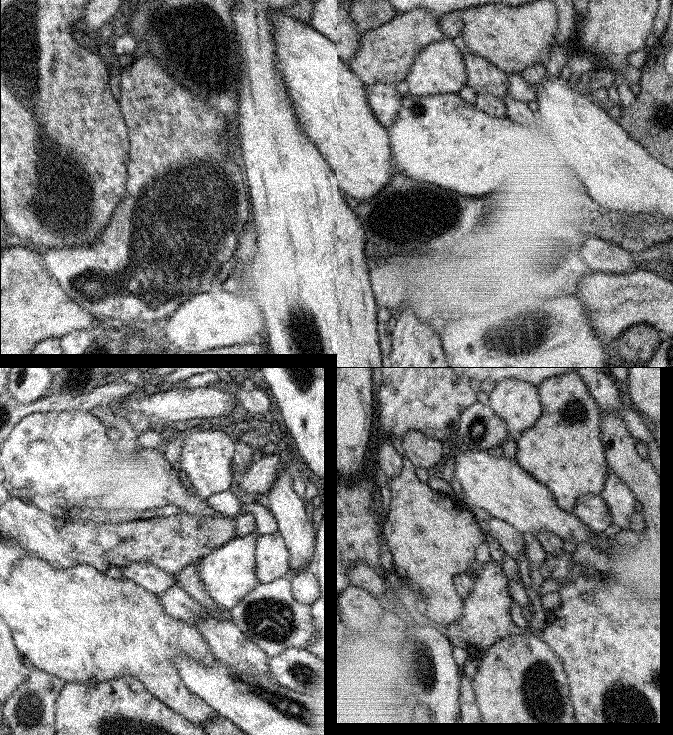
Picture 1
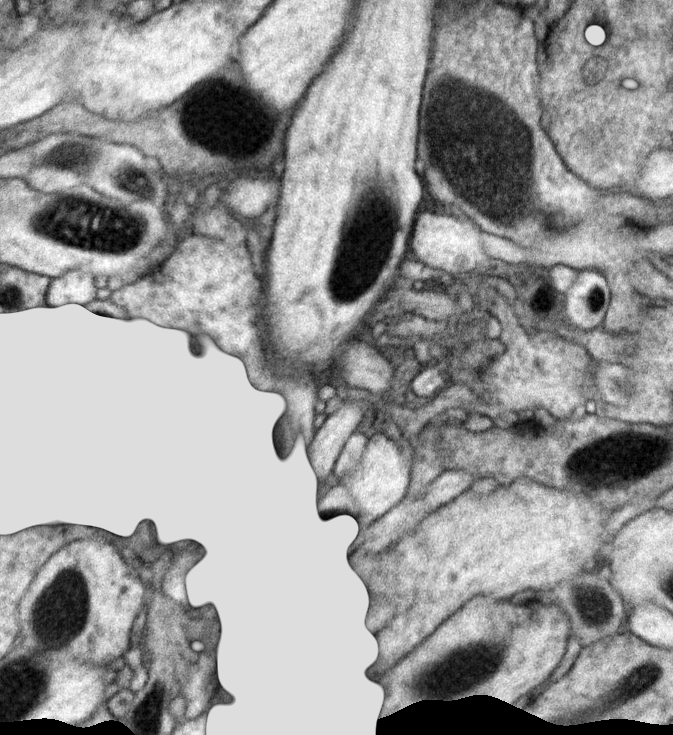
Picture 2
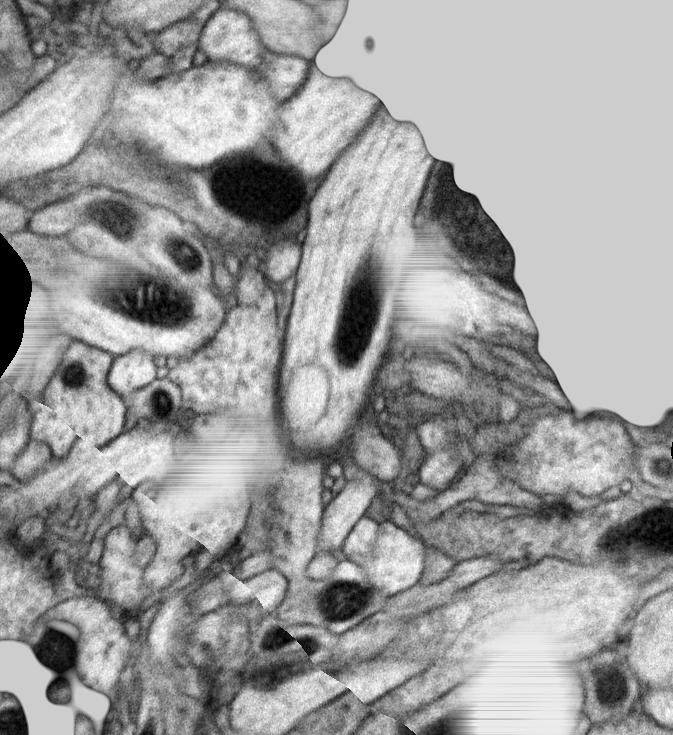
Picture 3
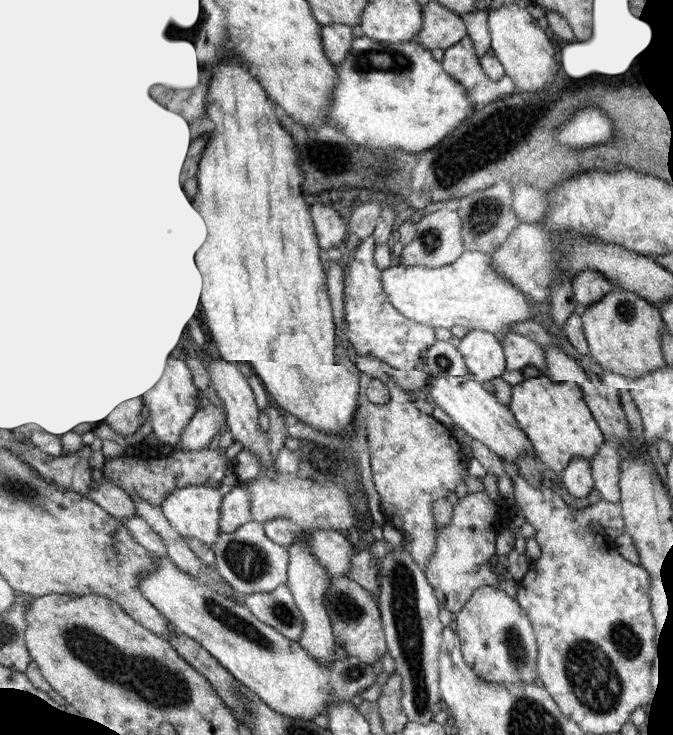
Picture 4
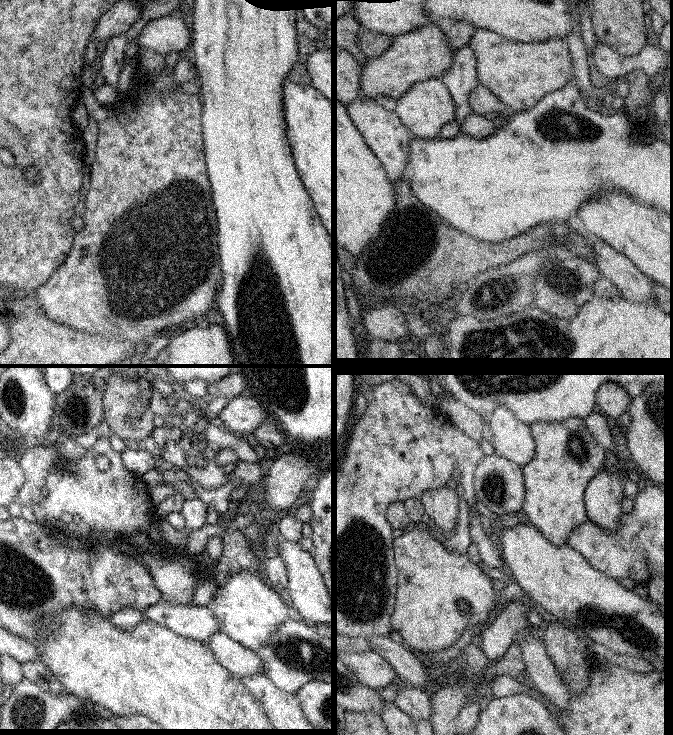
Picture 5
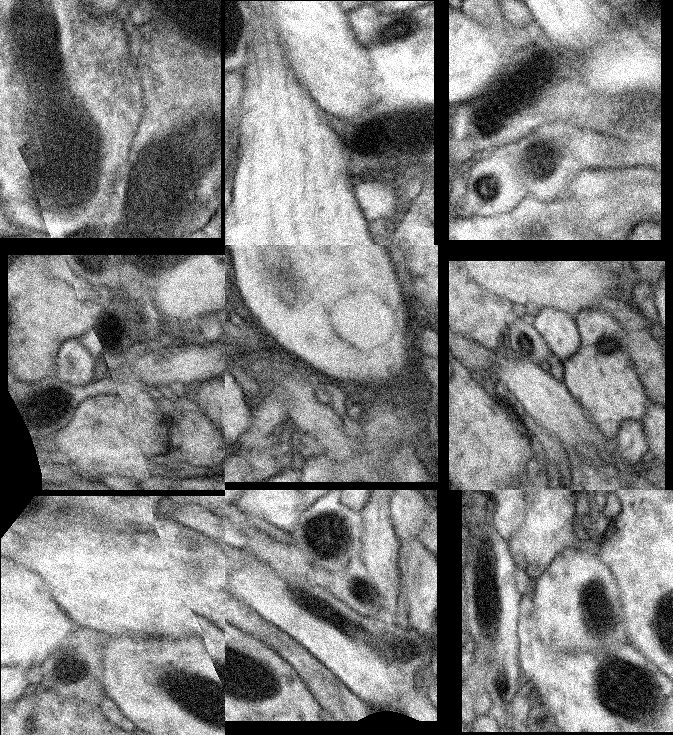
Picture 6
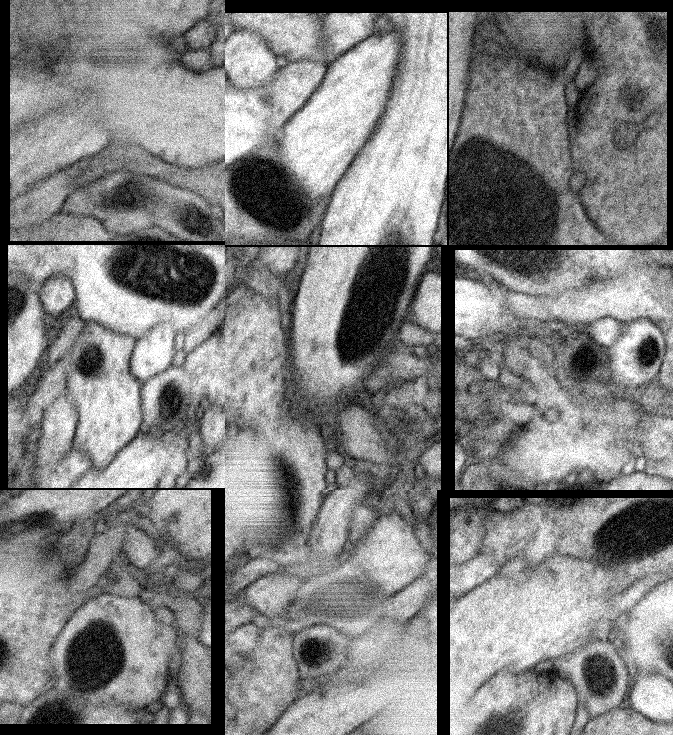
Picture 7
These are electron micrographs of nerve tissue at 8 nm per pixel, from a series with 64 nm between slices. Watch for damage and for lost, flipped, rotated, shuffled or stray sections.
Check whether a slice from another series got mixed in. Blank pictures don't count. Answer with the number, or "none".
none

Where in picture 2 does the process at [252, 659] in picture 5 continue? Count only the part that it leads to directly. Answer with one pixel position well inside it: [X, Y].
[382, 534]

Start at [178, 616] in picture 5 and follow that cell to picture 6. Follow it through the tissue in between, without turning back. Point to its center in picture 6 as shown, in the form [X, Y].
[194, 517]

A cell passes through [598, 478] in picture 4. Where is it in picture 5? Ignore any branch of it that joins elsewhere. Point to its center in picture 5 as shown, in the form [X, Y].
[604, 496]

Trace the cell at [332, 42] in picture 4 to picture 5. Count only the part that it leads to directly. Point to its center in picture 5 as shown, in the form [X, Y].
[387, 137]

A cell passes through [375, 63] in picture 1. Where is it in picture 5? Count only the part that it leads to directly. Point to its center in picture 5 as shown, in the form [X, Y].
[424, 55]

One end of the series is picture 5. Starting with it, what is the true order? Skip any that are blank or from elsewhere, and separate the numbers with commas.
5, 7, 2, 3, 1, 6, 4

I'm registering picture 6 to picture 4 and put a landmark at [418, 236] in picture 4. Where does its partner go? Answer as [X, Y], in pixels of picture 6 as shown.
[470, 185]

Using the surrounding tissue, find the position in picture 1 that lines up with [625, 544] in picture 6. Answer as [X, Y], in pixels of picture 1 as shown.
[567, 632]

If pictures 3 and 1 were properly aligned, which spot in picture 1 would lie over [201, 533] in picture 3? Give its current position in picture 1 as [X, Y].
[429, 560]

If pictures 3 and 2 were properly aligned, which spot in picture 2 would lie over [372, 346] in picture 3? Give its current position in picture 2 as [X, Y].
[378, 282]

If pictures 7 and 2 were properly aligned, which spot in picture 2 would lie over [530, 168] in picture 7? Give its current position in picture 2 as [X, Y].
[504, 105]

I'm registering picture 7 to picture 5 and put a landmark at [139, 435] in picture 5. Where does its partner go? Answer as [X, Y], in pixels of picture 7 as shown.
[513, 388]

